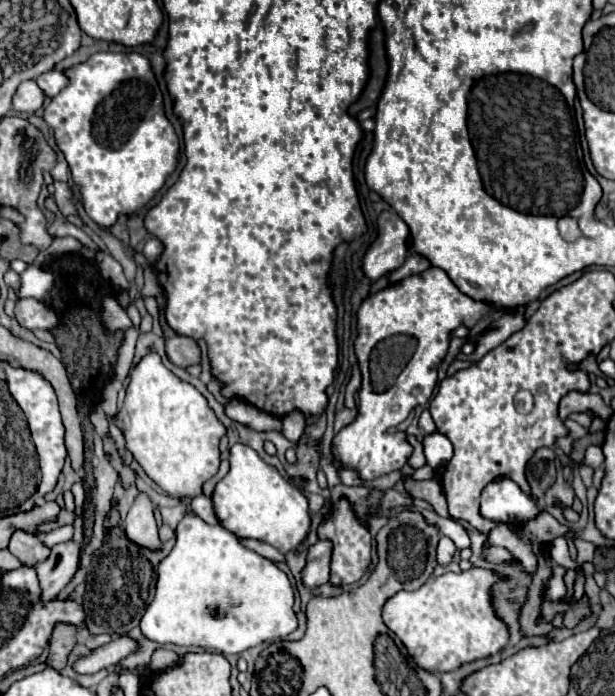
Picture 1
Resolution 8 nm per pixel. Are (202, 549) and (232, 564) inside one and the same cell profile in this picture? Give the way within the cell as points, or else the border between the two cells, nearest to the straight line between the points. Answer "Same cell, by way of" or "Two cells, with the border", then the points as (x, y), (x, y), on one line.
Same cell, by way of (227, 563)

